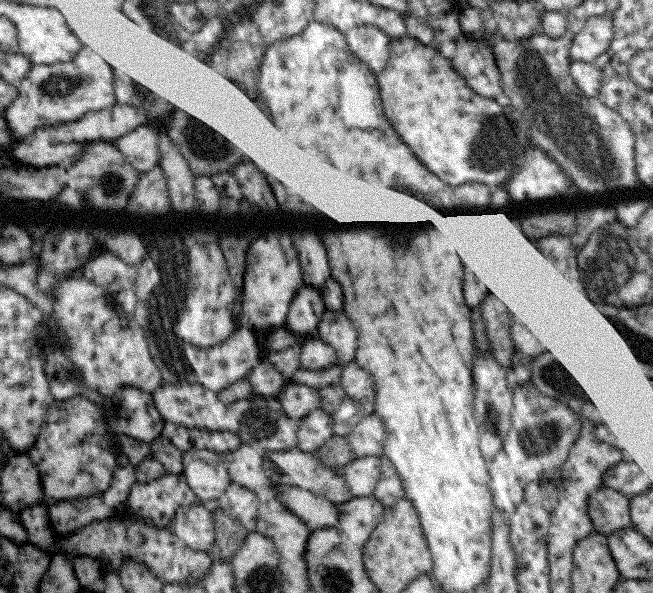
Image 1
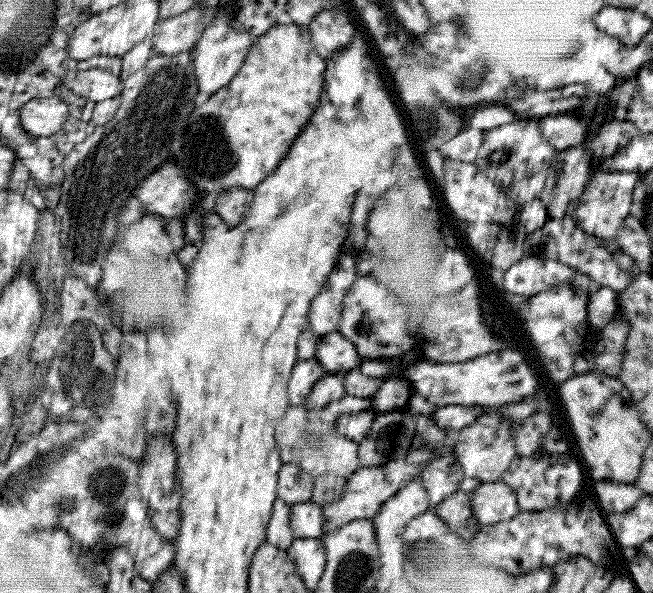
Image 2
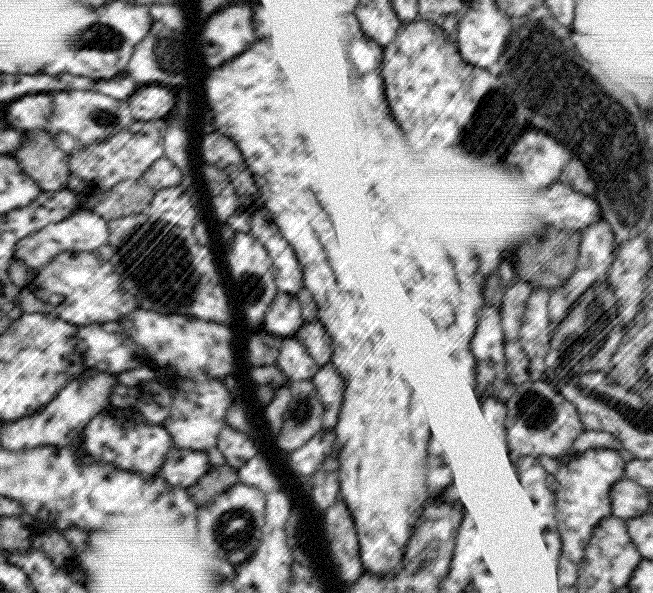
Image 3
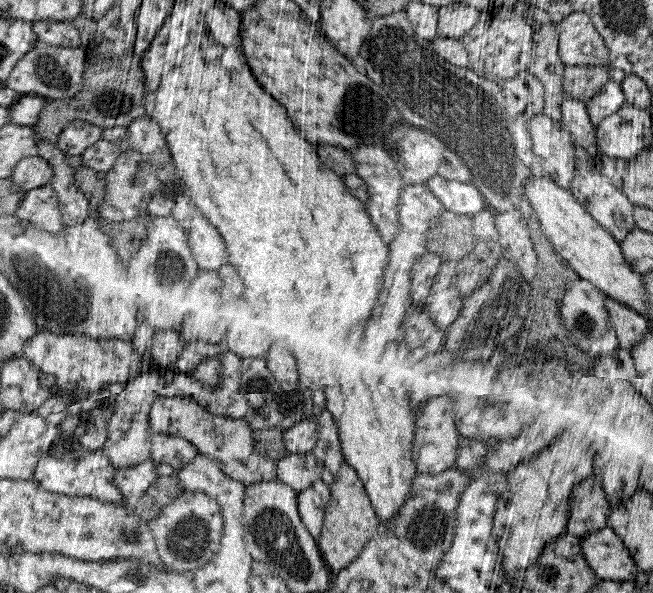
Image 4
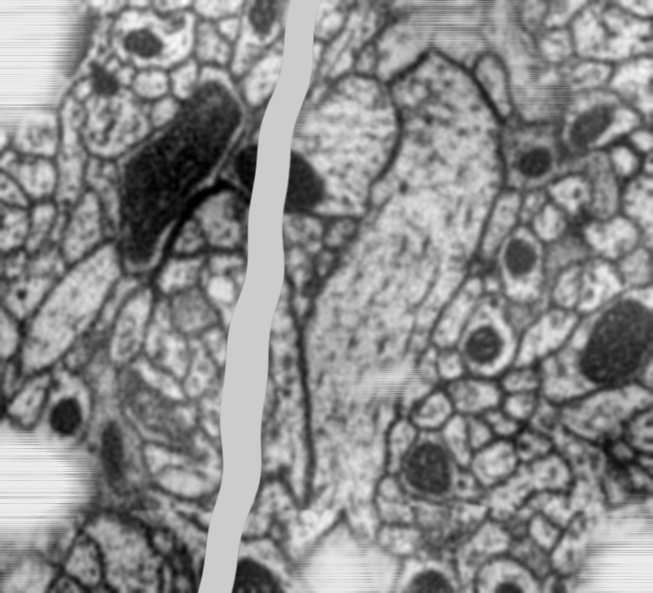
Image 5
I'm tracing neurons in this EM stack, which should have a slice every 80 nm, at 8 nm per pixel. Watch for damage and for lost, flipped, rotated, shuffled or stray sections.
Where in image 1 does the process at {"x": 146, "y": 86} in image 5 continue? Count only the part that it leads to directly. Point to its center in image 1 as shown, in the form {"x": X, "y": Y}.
{"x": 599, "y": 33}

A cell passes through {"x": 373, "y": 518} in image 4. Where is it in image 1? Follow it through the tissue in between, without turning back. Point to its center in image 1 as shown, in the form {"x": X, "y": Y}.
{"x": 398, "y": 553}

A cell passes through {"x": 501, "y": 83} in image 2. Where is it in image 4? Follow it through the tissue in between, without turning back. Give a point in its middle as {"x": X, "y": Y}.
{"x": 45, "y": 71}

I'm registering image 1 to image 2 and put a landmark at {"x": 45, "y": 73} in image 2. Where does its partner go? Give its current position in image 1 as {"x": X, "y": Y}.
{"x": 644, "y": 11}

